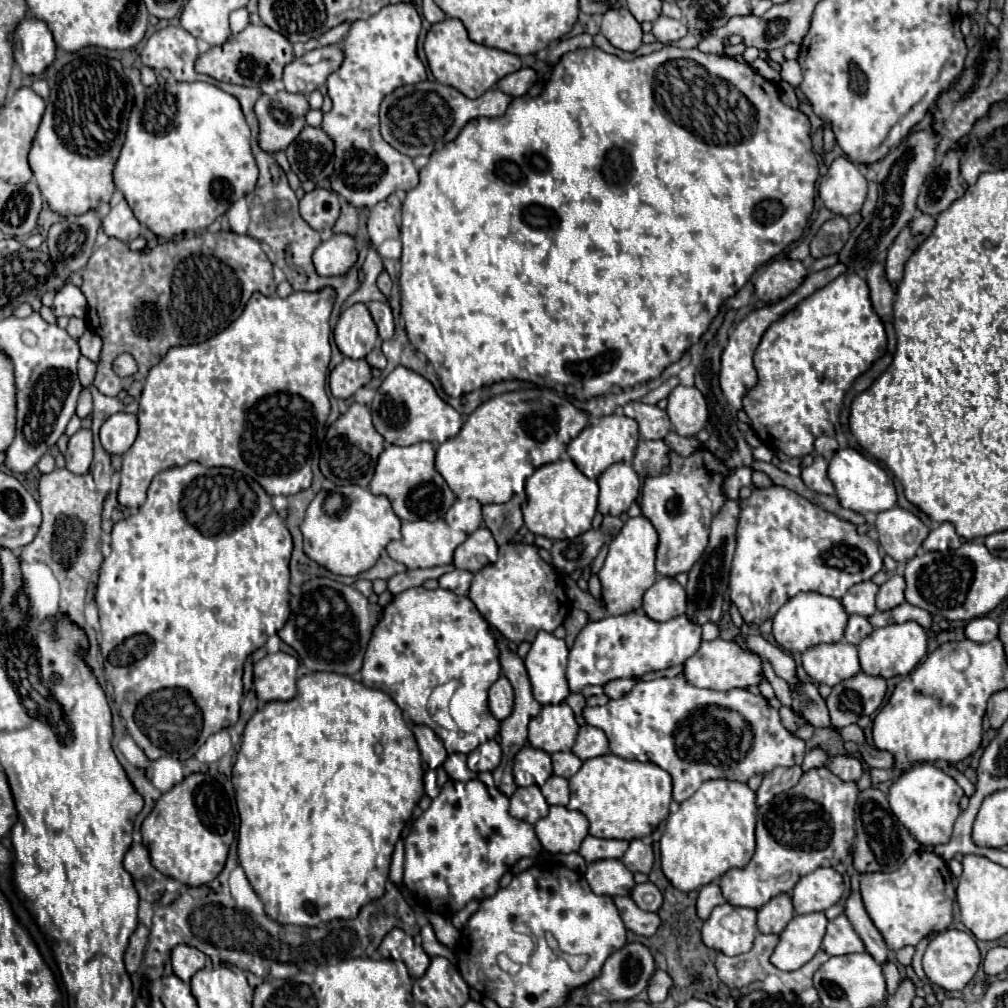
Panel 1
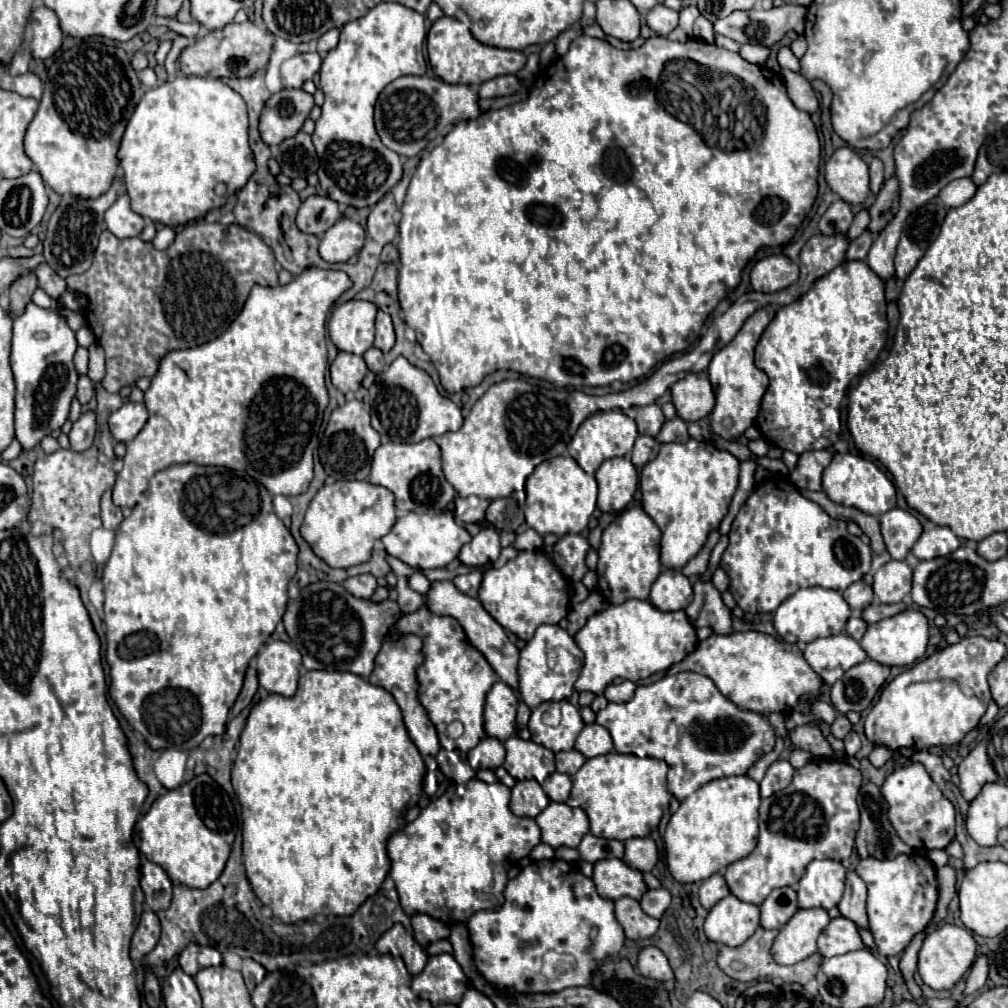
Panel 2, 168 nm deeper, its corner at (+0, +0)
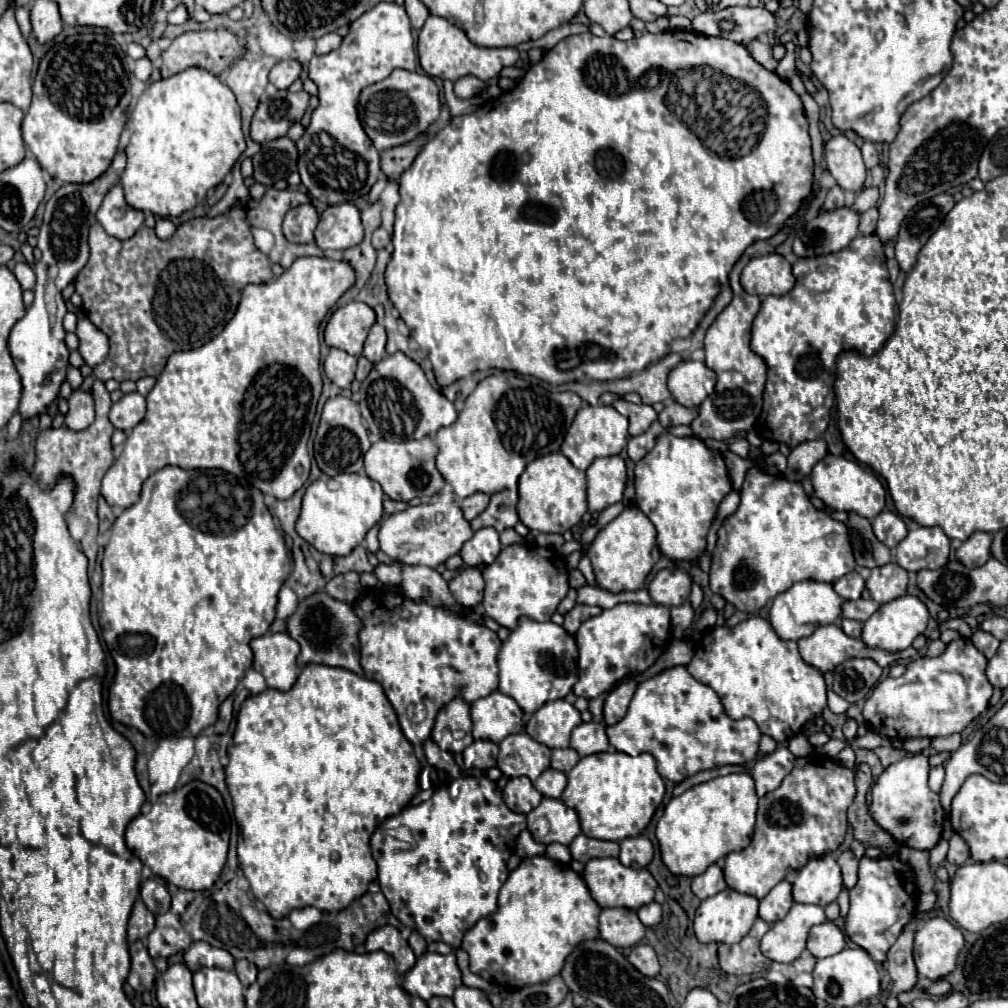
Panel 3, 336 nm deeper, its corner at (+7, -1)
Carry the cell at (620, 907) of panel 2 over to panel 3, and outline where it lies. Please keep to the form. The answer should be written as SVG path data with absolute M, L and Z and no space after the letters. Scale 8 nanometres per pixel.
M603 908L599 916L599 932L609 944L619 948L631 948L645 936L645 926L637 918L635 910Z

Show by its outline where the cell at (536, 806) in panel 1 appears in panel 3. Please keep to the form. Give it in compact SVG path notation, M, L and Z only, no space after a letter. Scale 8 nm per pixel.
M525 776L511 778L503 788L505 804L509 806L509 810L519 814L529 814L541 802L541 798L543 796L535 790L533 782Z

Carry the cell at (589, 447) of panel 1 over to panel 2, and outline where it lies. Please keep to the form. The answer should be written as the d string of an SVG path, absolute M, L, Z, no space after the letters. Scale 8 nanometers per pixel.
M620 409L596 411L594 415L590 415L580 425L580 429L576 431L576 435L572 437L572 441L568 445L568 453L576 459L576 463L586 473L594 473L606 459L628 455L632 451L632 445L634 445L636 437L638 437L638 431L636 431L634 419L630 419L628 415L624 415Z

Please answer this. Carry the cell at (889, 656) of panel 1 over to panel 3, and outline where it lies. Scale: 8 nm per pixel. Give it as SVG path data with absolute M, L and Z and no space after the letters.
M901 596L895 598L887 604L883 604L865 624L863 624L863 632L861 632L861 640L869 646L869 648L881 648L887 652L901 652L907 650L913 640L925 632L929 622L929 612L927 606L915 598L915 596Z

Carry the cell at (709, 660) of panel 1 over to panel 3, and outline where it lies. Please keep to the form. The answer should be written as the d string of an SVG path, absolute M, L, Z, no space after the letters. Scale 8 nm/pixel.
M749 618L739 622L737 626L717 626L707 632L695 648L693 660L687 664L689 674L703 682L705 686L713 688L721 698L721 704L729 718L751 718L759 726L763 734L773 736L779 744L787 742L789 738L801 734L803 726L815 716L821 714L827 706L827 688L825 678L819 670L805 664L797 652L795 642L781 640L771 624L765 618Z

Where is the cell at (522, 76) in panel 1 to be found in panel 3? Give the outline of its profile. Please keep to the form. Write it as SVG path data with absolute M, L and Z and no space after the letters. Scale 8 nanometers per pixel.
M463 76L455 82L455 94L459 98L475 98L479 96L483 90L487 88L487 84L475 76Z

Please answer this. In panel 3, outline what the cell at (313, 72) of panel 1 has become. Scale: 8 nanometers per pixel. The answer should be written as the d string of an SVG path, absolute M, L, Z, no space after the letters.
M293 58L281 60L269 72L269 82L275 88L289 88L301 76L301 70L303 70L303 66L299 60L293 60Z

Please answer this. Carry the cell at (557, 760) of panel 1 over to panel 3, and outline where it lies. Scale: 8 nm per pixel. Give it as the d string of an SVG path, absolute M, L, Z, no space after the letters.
M559 748L559 750L553 750L551 768L561 770L561 772L567 774L577 762L579 762L579 754L577 754L573 748Z

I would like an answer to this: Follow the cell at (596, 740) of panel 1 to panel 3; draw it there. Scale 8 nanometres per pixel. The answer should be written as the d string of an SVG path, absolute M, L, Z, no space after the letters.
M601 722L579 724L571 734L571 748L577 750L579 756L591 756L609 750L609 740L605 734L605 726Z

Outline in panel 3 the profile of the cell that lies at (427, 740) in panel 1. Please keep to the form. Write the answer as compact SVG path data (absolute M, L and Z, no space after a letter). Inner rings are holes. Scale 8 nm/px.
M371 590L363 592L361 598L355 602L355 612L365 622L365 628L359 634L361 666L365 670L365 678L377 680L383 686L389 702L397 712L401 730L413 746L421 746L431 736L437 710L455 694L463 694L467 702L475 702L477 698L483 698L497 688L499 682L497 654L501 650L501 640L497 638L495 632L491 632L487 626L477 624L471 616L461 616L447 606L435 608L427 602L413 602L405 596L387 594L383 590L377 590L373 594ZM413 702L423 702L427 708L427 718L421 724L413 724L405 716L407 706Z

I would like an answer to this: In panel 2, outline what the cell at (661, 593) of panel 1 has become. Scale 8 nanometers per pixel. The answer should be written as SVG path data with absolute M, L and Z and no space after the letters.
M666 569L652 585L650 601L664 611L686 609L692 601L692 581L680 569Z

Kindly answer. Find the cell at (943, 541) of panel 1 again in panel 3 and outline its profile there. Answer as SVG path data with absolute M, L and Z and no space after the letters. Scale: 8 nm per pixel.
M939 526L911 530L895 550L897 562L909 572L941 568L947 564L949 552L949 538Z

